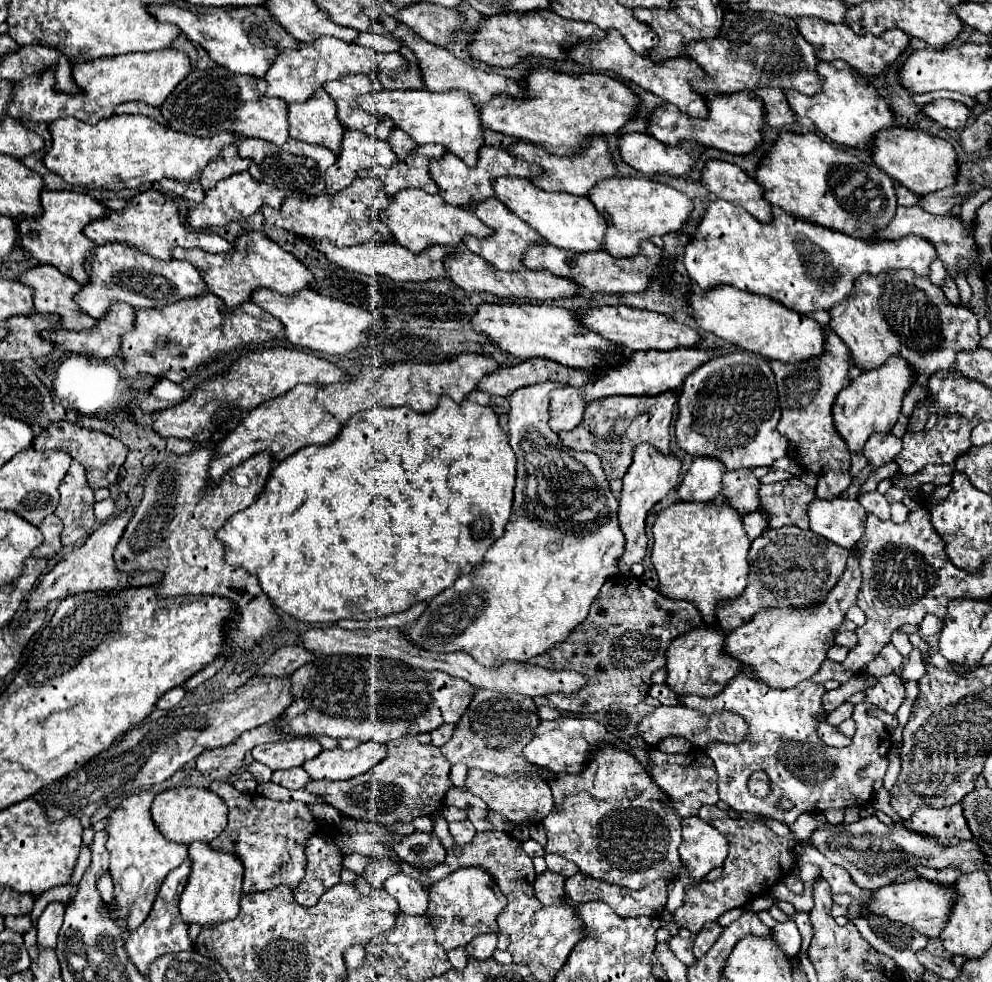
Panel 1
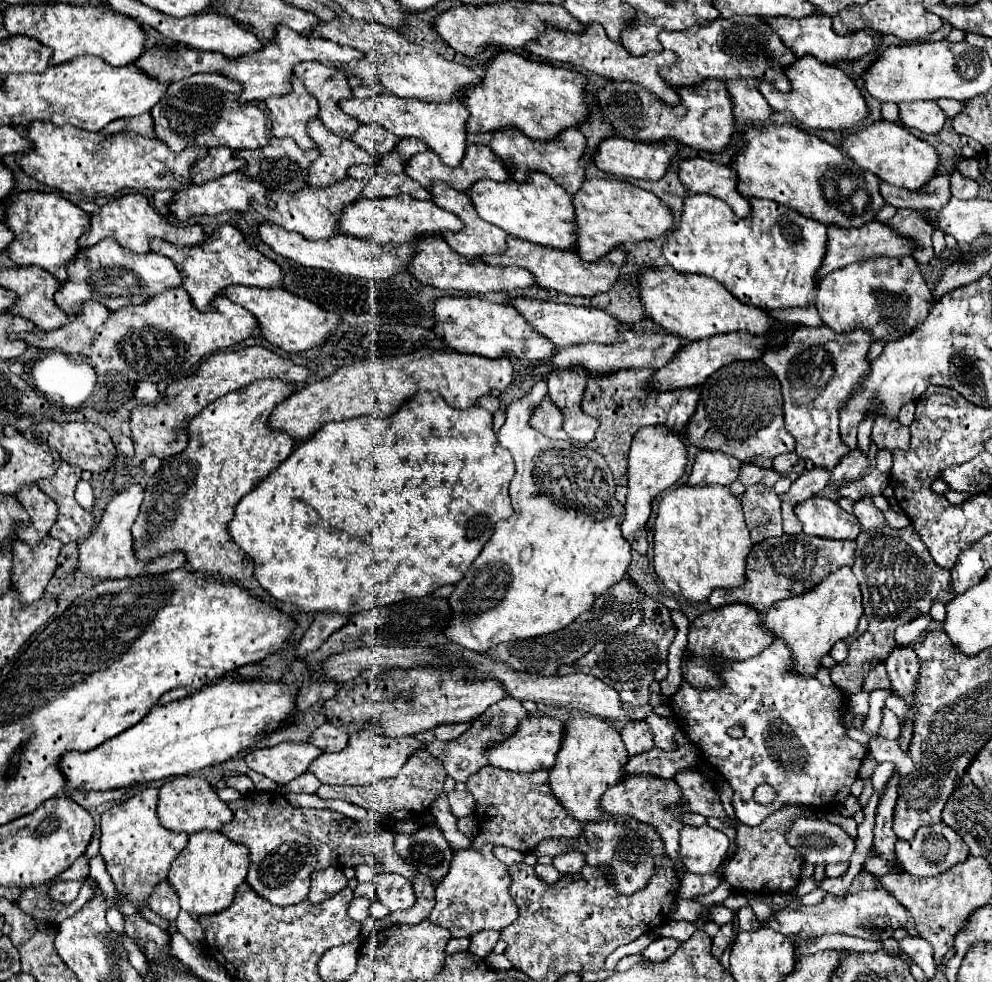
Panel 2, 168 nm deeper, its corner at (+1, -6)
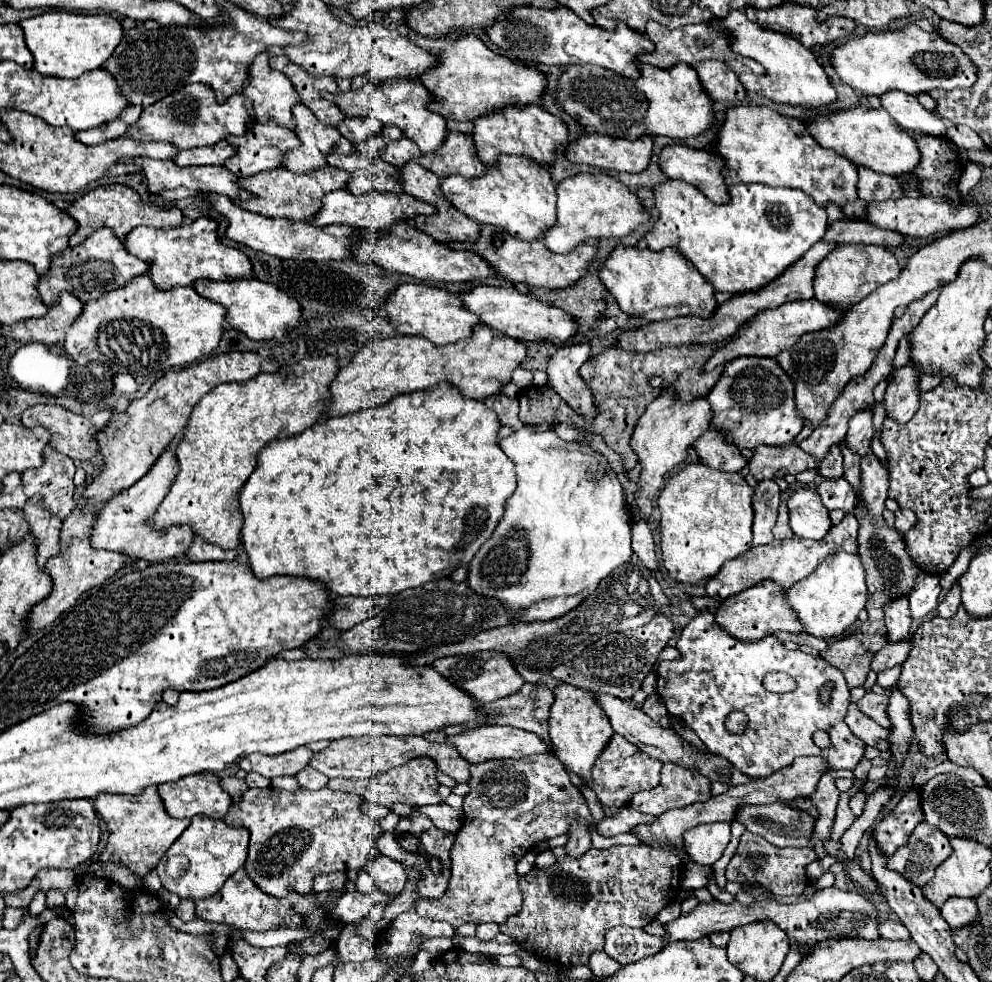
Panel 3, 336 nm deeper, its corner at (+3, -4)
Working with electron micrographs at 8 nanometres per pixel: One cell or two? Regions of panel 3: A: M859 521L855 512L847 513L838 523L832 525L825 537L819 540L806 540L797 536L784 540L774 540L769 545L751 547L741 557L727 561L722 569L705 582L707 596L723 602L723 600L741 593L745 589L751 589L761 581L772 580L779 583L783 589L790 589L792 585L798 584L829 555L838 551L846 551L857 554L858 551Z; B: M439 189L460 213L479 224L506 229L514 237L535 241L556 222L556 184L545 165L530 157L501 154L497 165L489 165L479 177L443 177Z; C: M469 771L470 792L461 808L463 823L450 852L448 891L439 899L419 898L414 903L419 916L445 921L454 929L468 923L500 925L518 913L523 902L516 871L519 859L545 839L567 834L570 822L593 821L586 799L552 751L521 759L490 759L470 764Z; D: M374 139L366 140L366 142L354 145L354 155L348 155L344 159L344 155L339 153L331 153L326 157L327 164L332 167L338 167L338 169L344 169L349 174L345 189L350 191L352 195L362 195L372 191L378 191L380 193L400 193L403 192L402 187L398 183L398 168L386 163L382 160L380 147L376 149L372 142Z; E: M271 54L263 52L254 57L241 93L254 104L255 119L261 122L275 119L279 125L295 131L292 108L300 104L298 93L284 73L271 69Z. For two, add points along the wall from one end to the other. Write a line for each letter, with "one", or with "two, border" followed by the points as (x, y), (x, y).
A: one
B: one
C: one
D: one
E: one

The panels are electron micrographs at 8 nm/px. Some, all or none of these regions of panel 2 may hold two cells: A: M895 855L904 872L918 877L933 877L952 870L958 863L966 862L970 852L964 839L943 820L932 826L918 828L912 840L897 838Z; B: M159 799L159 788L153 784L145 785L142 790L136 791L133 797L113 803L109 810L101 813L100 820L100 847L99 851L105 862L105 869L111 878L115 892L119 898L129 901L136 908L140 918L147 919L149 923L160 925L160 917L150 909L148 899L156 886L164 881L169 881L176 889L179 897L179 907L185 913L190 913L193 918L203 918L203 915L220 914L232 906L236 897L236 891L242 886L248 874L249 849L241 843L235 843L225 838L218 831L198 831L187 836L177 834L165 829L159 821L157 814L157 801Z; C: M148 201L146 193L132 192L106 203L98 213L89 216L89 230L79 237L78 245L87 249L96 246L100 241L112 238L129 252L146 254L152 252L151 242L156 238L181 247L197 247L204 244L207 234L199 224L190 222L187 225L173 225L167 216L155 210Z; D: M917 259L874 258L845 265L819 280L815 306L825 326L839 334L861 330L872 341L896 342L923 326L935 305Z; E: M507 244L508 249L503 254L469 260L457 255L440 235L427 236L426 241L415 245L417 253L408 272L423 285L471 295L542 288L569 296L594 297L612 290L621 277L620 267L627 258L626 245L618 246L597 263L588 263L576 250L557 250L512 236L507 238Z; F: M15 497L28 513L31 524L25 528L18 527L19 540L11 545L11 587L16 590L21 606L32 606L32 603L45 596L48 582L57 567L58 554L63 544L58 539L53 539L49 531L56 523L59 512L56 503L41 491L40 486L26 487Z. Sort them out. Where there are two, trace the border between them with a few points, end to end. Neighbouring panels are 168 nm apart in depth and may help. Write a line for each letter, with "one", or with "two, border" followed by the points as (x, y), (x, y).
A: one
B: two, border (189, 836), (187, 845), (171, 863), (167, 879)
C: one
D: one
E: two, border (481, 259), (489, 264), (502, 267), (521, 266), (535, 277), (539, 287)
F: two, border (48, 533), (38, 545), (33, 547), (22, 539), (19, 540)

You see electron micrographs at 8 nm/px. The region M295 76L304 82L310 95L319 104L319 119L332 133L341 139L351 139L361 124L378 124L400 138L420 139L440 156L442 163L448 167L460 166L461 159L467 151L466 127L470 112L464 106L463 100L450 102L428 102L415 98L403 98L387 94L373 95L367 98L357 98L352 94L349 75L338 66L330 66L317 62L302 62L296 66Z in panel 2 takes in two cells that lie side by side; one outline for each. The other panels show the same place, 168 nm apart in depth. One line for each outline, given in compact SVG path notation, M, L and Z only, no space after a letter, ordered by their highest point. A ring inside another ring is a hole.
M302 62L299 66L296 66L295 76L304 82L304 86L310 92L310 95L317 99L319 104L319 119L328 129L332 130L332 133L339 135L341 139L351 139L361 123L358 120L353 119L347 113L342 111L339 107L340 100L352 99L352 88L349 84L349 75L345 70L339 70L338 66L330 66L328 64L322 64L317 62Z
M387 94L373 95L367 98L340 100L339 107L344 113L353 117L361 124L378 124L387 131L391 131L400 138L420 139L440 156L442 163L448 167L460 166L461 159L467 151L466 127L470 112L464 106L463 100L450 102L428 102L415 98L403 98L397 95Z

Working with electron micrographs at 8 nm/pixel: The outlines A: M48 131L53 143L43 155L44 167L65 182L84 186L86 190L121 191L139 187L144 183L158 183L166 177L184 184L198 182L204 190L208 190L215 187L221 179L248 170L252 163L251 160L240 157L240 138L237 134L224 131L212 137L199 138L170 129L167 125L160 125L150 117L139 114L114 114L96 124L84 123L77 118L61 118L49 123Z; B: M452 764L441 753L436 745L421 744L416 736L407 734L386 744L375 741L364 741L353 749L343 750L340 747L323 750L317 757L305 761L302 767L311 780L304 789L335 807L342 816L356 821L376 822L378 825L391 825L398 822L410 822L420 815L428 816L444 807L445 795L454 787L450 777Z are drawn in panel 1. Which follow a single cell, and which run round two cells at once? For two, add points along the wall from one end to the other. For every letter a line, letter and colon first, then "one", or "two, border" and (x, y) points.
A: two, border (237, 144), (227, 144), (202, 169), (198, 181)
B: two, border (386, 744), (387, 751), (384, 757), (357, 776), (336, 780), (312, 780)

